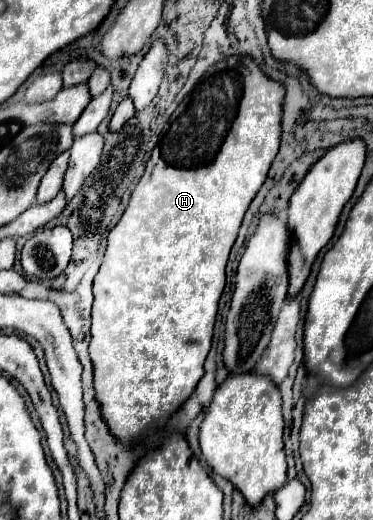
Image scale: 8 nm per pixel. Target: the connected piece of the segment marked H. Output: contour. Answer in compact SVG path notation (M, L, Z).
M230 55L226 59L216 61L210 71L198 81L198 85L192 89L192 93L186 95L186 99L178 105L178 109L168 119L162 137L158 145L152 151L152 157L148 159L146 171L136 185L136 189L130 195L130 203L118 221L118 225L108 235L108 247L104 261L100 265L100 271L94 279L94 307L92 307L92 341L90 341L90 357L94 363L94 387L98 403L102 405L102 411L106 413L106 421L110 421L110 429L118 433L118 437L130 437L138 439L142 433L146 433L150 427L162 427L168 417L192 395L196 389L204 369L204 359L210 351L212 343L212 327L218 313L218 301L226 285L226 261L228 253L236 241L242 217L266 181L268 169L278 153L280 137L282 137L282 103L284 103L284 85L270 79L260 71L256 61L248 55Z

